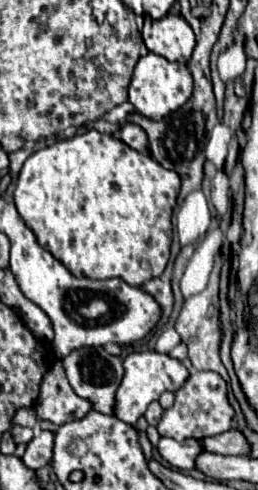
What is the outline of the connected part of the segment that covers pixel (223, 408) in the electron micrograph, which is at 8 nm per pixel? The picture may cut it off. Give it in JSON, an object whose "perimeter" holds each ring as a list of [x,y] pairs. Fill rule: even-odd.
{"perimeter":[[[189,359],[184,360],[183,363],[189,370],[189,378],[183,384],[183,388],[177,390],[175,404],[163,412],[163,418],[157,424],[159,434],[161,436],[171,436],[175,440],[185,440],[185,438],[215,436],[215,434],[231,430],[233,428],[231,426],[233,408],[227,402],[225,380],[217,372],[196,370]]]}

